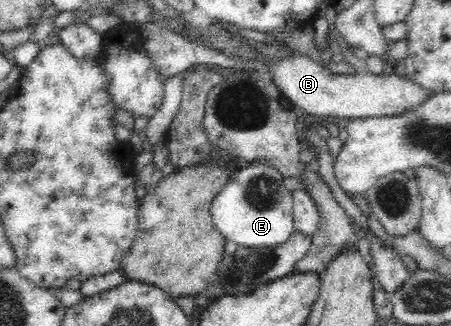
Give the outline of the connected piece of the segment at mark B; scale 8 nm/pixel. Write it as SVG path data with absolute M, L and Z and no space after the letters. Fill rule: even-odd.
M305 56L287 58L283 62L266 63L272 67L273 83L300 114L334 116L340 118L342 122L350 119L403 116L407 112L417 110L435 94L398 72L385 76L371 73L369 70L360 70L336 75Z

